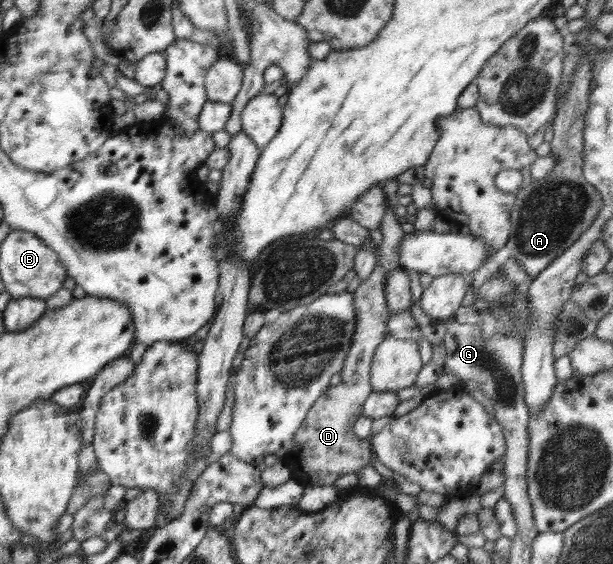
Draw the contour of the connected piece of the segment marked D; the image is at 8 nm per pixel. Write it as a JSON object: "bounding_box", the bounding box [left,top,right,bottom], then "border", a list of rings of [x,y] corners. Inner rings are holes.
{"bounding_box":[282,177,405,487],"border":[[[397,177],[384,181],[382,190],[386,192],[387,208],[384,219],[380,221],[380,259],[377,265],[368,275],[366,281],[362,281],[352,294],[352,302],[356,307],[356,330],[352,336],[350,350],[346,354],[344,366],[340,372],[341,382],[336,387],[330,387],[318,401],[310,408],[305,423],[294,436],[294,447],[291,453],[282,458],[284,466],[290,470],[291,479],[308,486],[330,487],[343,475],[359,473],[361,469],[371,464],[373,450],[370,439],[360,440],[353,432],[356,420],[361,416],[362,406],[366,398],[372,394],[370,384],[371,362],[378,345],[387,337],[386,322],[391,312],[386,306],[386,280],[392,270],[401,268],[398,246],[405,236],[402,231],[401,220],[395,215],[398,206],[398,188],[401,184]]]}

